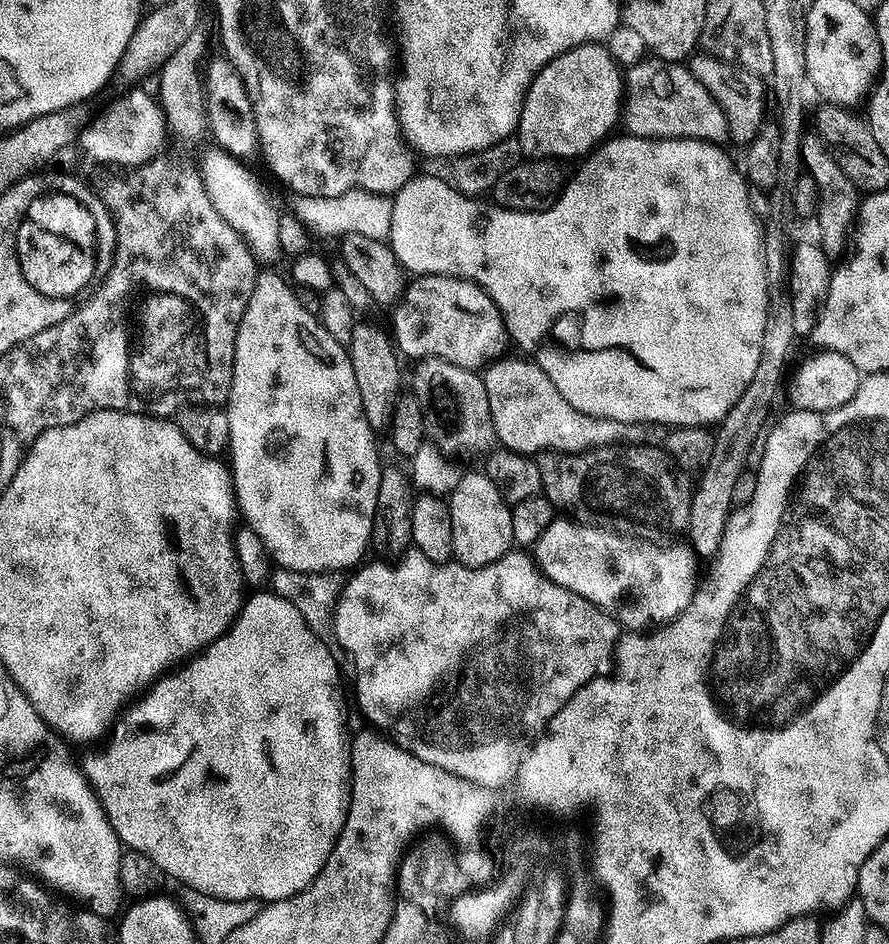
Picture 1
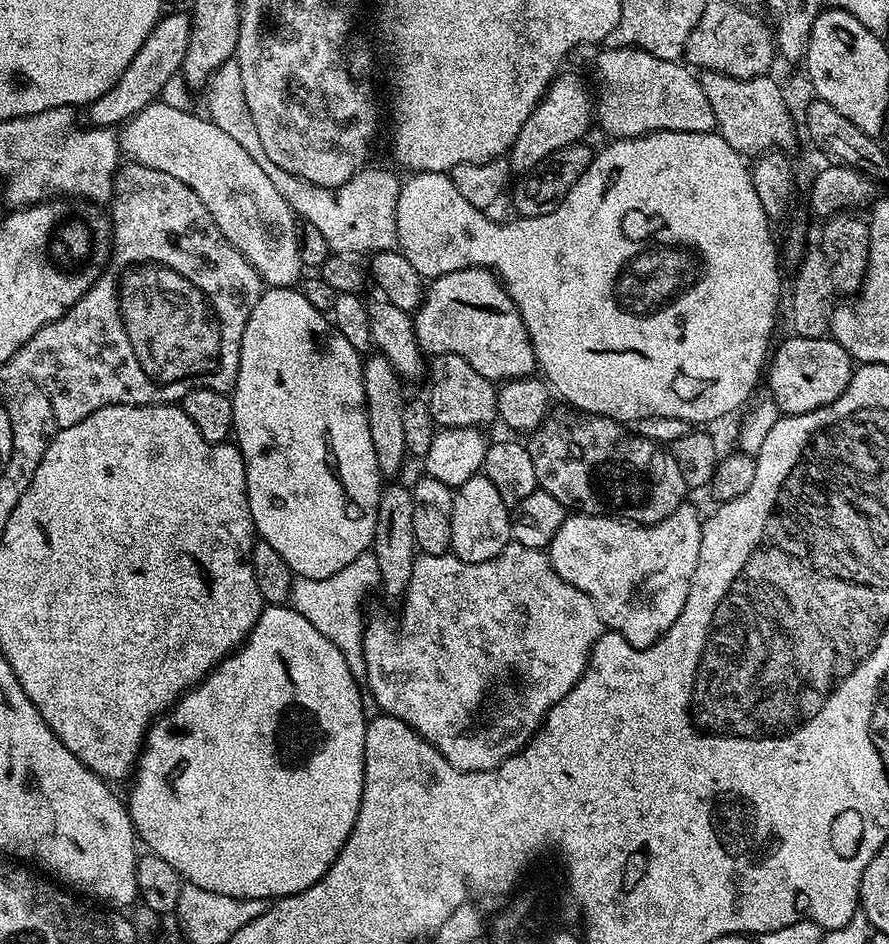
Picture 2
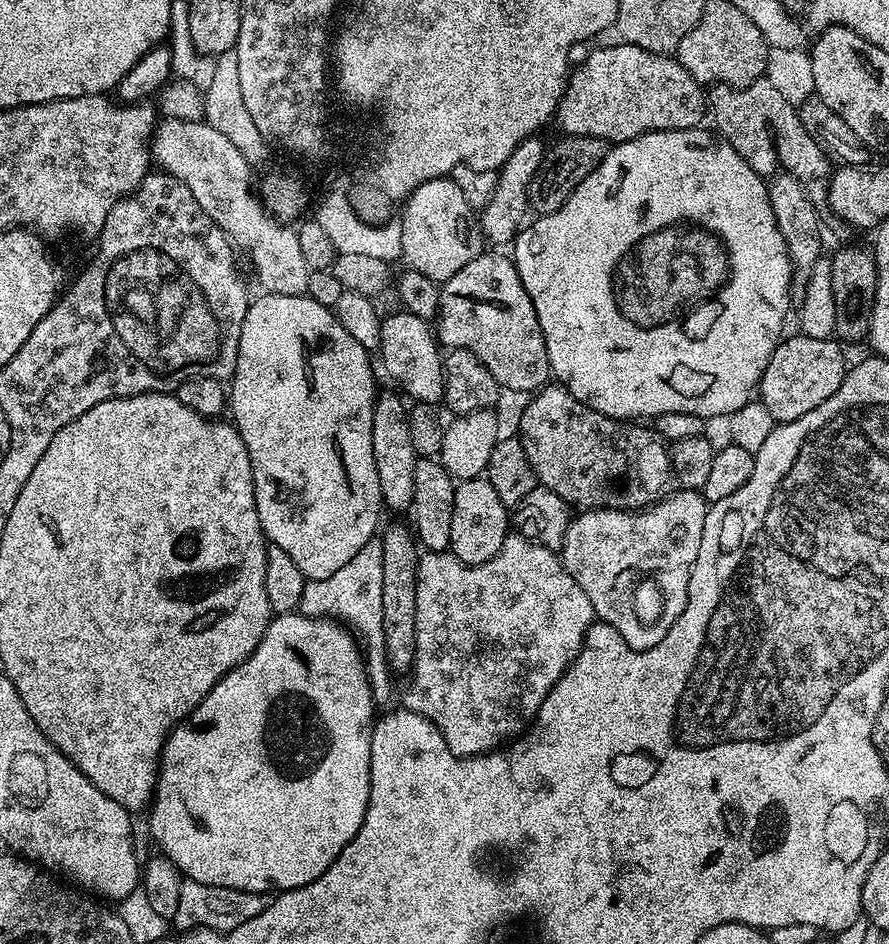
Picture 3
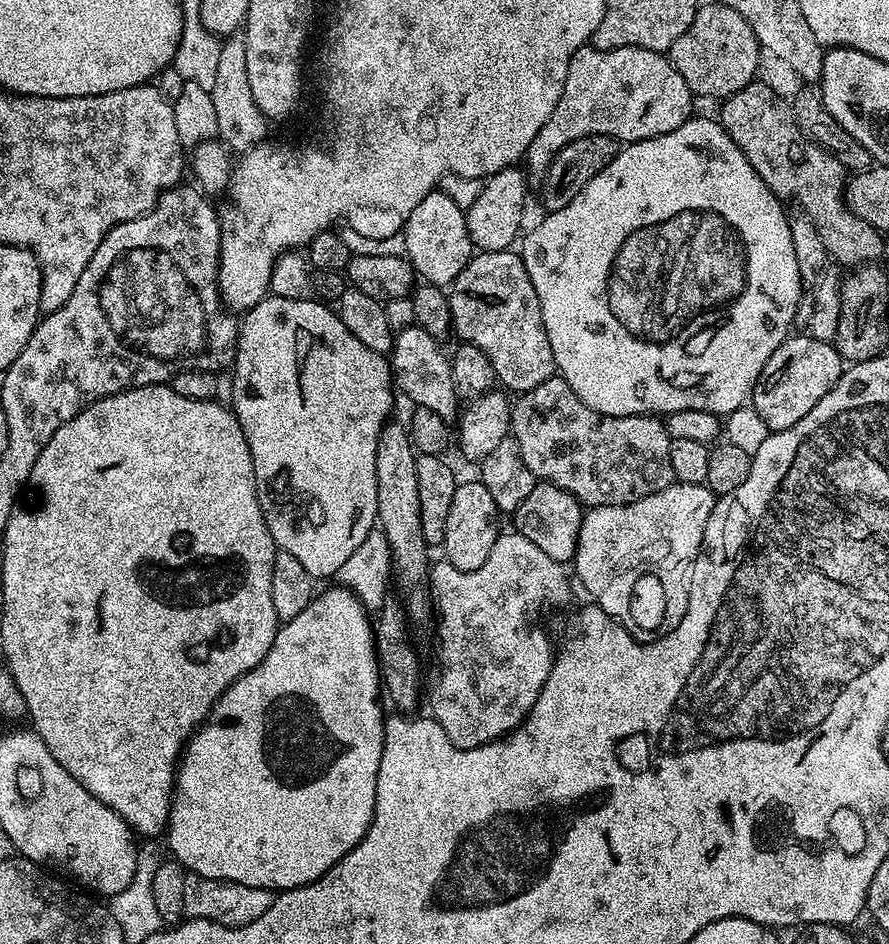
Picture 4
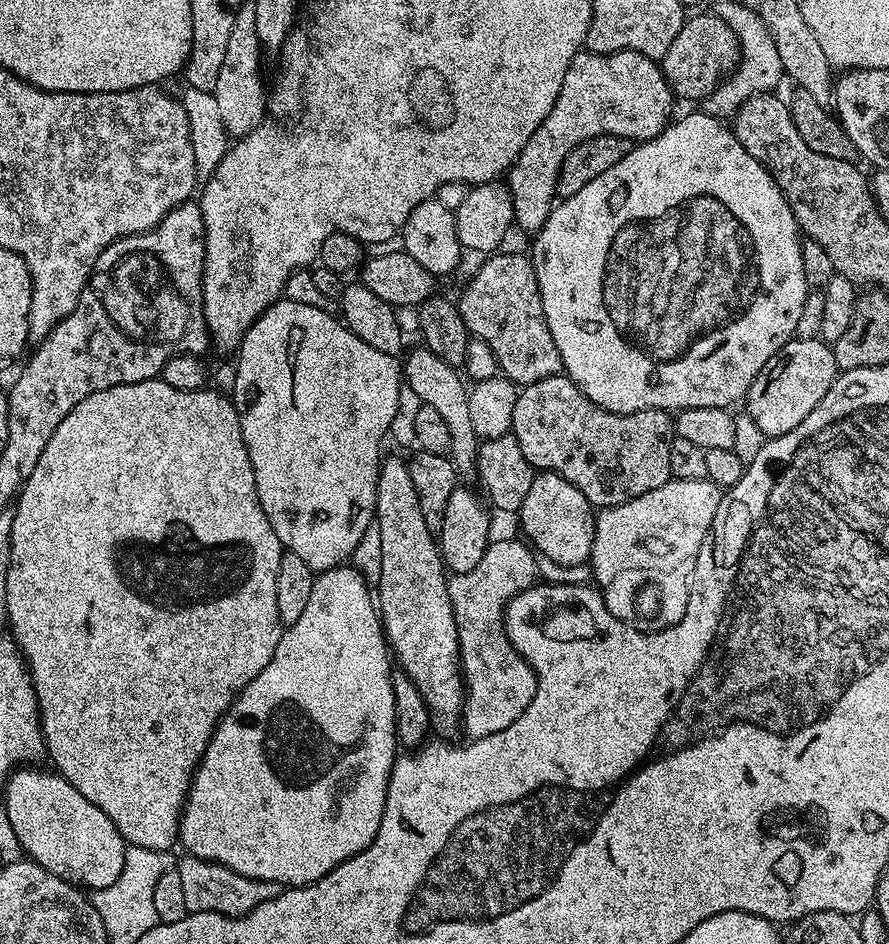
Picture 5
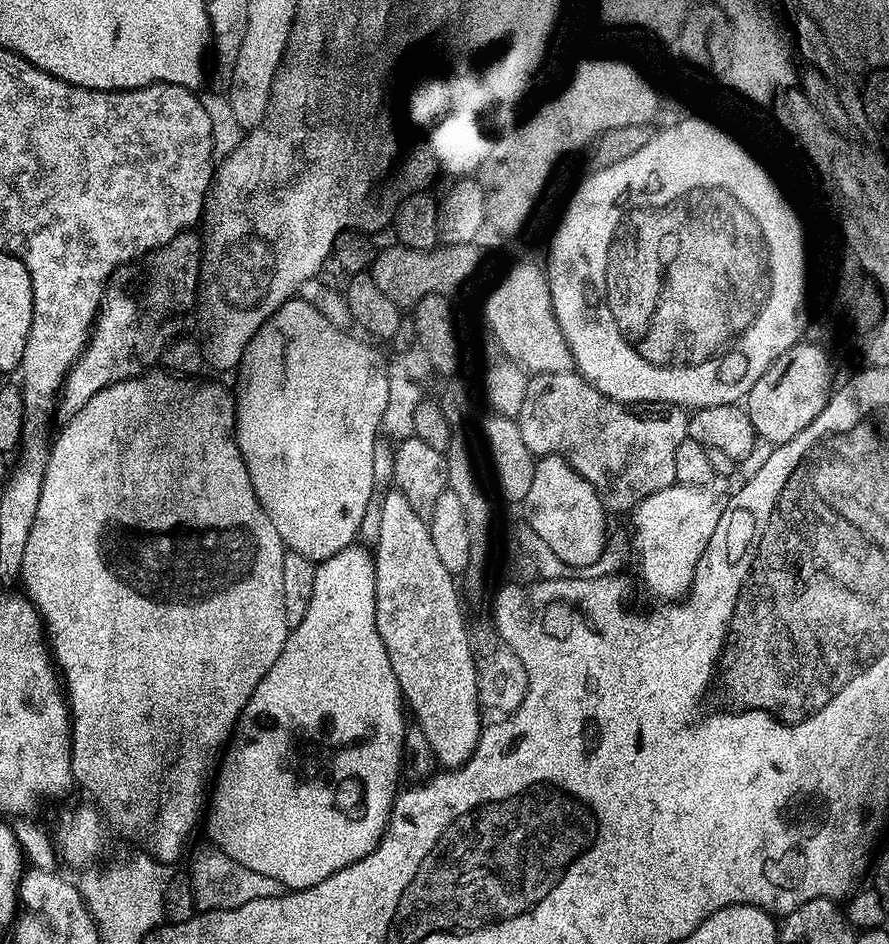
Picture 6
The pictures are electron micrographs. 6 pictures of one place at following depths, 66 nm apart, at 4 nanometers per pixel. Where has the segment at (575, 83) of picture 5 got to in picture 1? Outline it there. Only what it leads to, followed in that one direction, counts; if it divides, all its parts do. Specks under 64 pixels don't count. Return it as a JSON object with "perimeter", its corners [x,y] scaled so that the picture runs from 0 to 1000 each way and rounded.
{"perimeter":[[[728,61],[720,64],[704,76],[704,96],[700,105],[700,136],[709,144],[728,144],[748,148],[798,148],[801,153],[810,153],[819,148],[819,130],[817,121],[803,104],[799,104],[799,95],[781,83],[768,67],[754,64]]]}

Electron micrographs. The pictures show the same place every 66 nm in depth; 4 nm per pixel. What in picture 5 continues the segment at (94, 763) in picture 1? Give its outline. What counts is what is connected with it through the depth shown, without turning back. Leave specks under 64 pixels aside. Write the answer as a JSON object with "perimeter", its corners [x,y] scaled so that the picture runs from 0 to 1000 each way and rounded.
{"perimeter":[[[397,600],[372,602],[355,610],[353,625],[349,625],[349,638],[344,638],[340,655],[316,668],[315,683],[313,689],[308,689],[308,697],[304,697],[299,710],[287,716],[261,743],[256,755],[245,765],[243,776],[232,790],[231,802],[216,824],[207,859],[202,862],[200,890],[204,895],[207,893],[206,901],[210,906],[249,915],[277,930],[310,934],[318,939],[336,939],[351,936],[366,928],[371,919],[379,919],[418,894],[430,871],[439,820],[448,800],[448,785],[441,726],[443,703],[439,698],[436,679],[432,676],[425,640],[421,635],[420,624],[418,627],[416,624],[418,623],[409,613],[408,607]]]}

